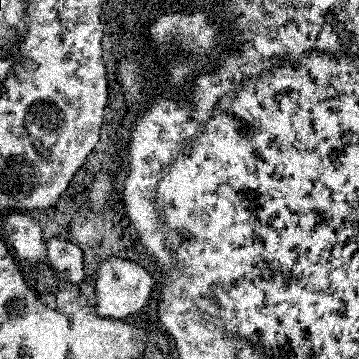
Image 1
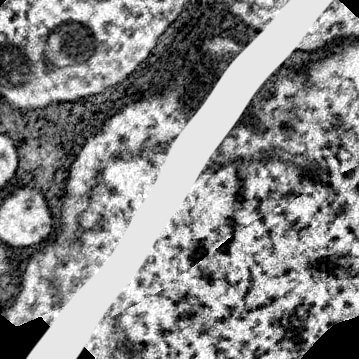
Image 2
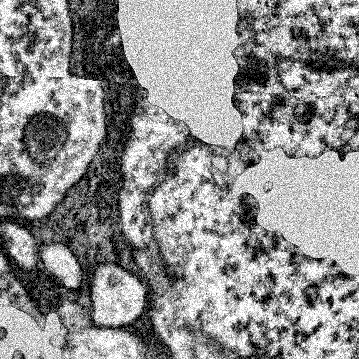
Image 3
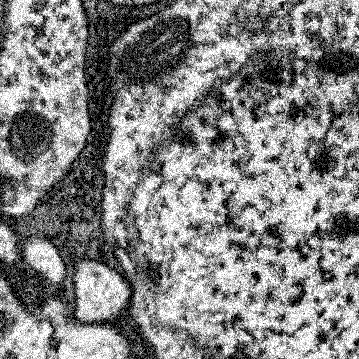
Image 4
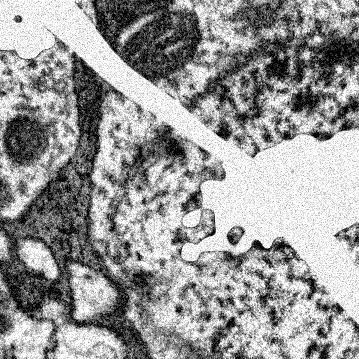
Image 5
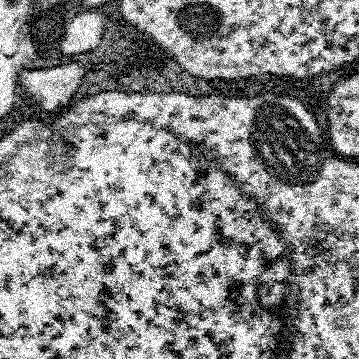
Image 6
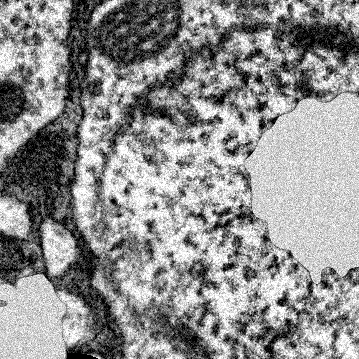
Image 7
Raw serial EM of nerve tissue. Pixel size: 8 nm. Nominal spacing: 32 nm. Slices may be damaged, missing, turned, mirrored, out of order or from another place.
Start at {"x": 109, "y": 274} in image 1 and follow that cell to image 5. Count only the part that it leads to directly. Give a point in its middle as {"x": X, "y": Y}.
{"x": 96, "y": 295}

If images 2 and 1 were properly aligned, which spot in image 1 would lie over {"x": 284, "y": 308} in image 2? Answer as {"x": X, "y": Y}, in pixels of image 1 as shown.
{"x": 338, "y": 211}

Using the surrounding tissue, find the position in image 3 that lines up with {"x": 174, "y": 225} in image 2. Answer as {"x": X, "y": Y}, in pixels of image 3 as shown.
{"x": 212, "y": 206}

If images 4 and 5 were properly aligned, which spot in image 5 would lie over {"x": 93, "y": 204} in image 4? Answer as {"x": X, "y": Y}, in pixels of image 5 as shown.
{"x": 83, "y": 214}

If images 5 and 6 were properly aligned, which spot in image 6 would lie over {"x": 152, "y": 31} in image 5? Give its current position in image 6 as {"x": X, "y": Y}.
{"x": 300, "y": 137}

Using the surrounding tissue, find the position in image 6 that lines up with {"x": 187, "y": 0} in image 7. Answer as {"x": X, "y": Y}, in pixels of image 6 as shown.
{"x": 315, "y": 190}

